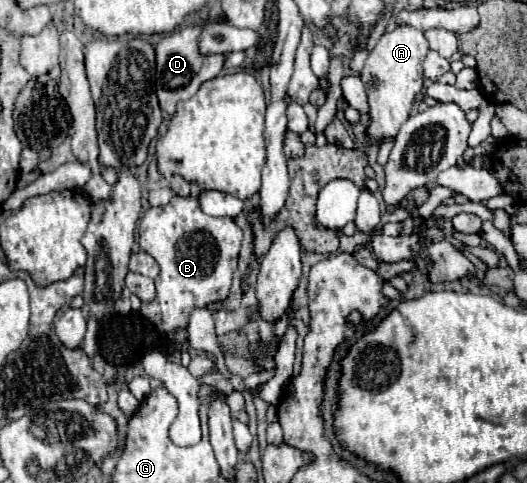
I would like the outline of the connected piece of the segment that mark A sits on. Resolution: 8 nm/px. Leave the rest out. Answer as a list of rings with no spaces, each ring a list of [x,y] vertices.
[[[402,24],[386,32],[378,40],[376,48],[368,54],[360,78],[366,86],[368,104],[370,104],[370,120],[372,120],[372,124],[368,126],[370,140],[380,142],[382,138],[396,136],[400,126],[408,120],[414,98],[422,90],[422,62],[428,50],[430,48],[424,38],[424,32],[408,24]]]

